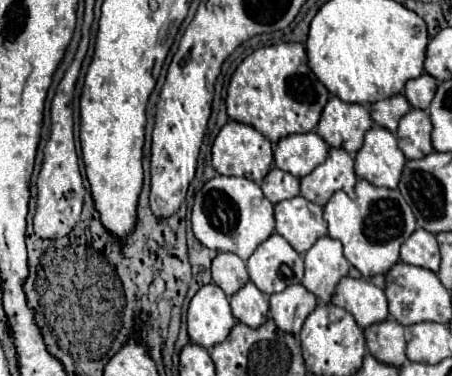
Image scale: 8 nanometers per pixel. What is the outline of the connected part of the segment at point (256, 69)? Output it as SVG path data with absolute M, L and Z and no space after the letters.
M279 43L253 51L233 73L227 91L227 113L233 121L261 131L271 143L287 135L309 133L329 101L329 91L307 65L307 53L301 43Z

